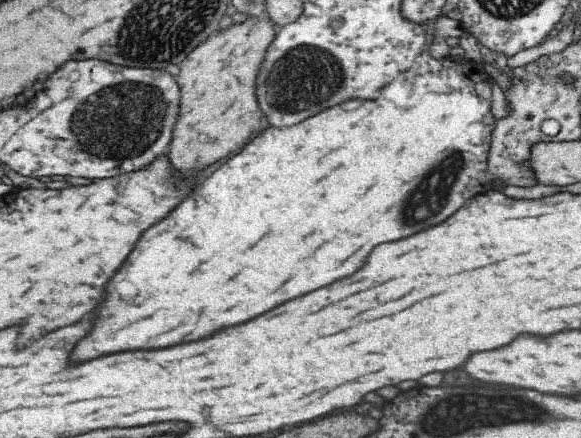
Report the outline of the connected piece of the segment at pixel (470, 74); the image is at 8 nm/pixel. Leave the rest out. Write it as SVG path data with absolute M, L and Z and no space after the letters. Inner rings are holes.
M426 49L418 54L413 66L410 66L407 72L403 71L403 74L405 76L391 80L381 90L377 100L353 98L341 102L335 108L327 108L321 114L315 114L313 118L307 118L291 128L270 126L261 132L261 136L253 138L239 154L225 160L207 180L201 182L201 186L195 188L195 192L189 198L185 198L177 206L177 210L169 214L169 218L161 220L141 236L135 250L129 254L127 262L107 284L107 298L97 310L99 318L95 320L91 334L75 346L71 354L73 362L91 360L111 352L125 352L125 350L139 350L139 348L143 350L167 348L179 342L191 342L191 340L211 336L219 328L247 322L287 300L323 288L339 278L351 276L365 264L365 258L377 244L393 242L417 234L429 226L435 226L447 220L453 212L457 212L469 198L489 190L487 182L491 180L491 176L488 174L488 156L496 121L491 114L491 84L485 82L483 72L477 72L477 66L471 66L471 62L467 62L467 59L461 56L451 56L446 53L438 59Z

